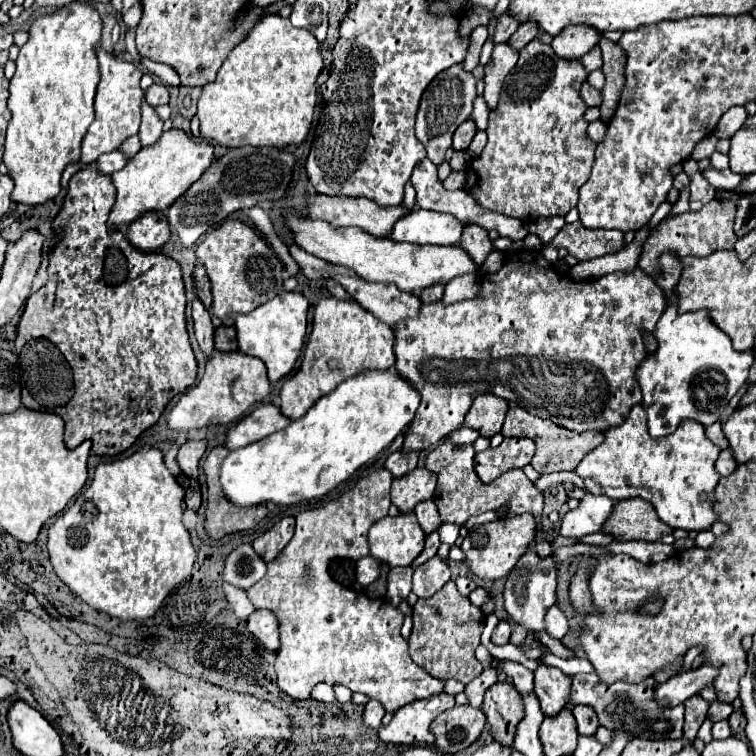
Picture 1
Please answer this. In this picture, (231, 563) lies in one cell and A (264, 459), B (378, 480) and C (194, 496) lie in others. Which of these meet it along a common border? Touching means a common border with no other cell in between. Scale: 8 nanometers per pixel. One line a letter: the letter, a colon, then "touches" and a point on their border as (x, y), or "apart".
A: apart
B: touches (256, 581)
C: apart

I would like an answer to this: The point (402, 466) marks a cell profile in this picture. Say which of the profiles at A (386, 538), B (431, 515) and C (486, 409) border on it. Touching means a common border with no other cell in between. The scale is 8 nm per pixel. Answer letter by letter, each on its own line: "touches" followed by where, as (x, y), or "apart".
A: apart
B: apart
C: apart

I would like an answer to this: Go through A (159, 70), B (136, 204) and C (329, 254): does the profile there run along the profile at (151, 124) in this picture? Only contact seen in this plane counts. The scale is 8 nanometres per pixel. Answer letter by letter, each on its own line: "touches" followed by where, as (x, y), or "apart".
A: apart
B: touches (153, 142)
C: apart

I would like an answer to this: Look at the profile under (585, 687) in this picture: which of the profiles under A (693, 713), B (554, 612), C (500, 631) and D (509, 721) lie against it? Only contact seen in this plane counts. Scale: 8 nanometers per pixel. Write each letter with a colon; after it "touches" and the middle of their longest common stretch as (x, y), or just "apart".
A: touches (683, 721)
B: apart
C: apart
D: apart

